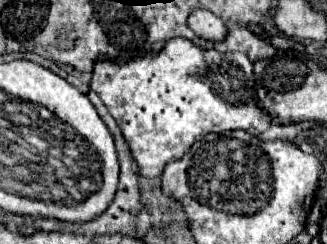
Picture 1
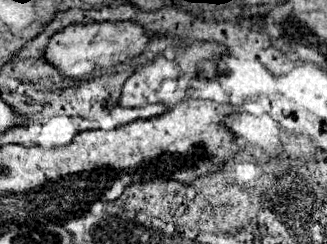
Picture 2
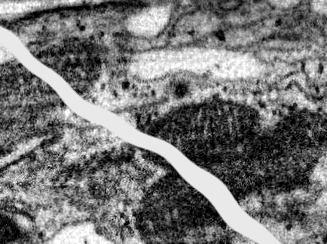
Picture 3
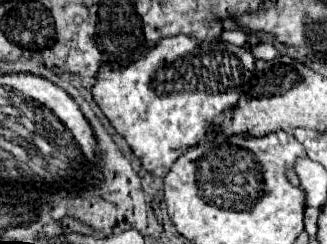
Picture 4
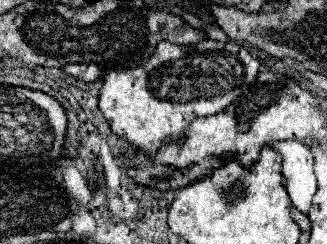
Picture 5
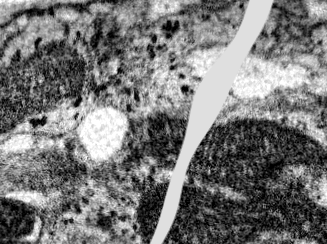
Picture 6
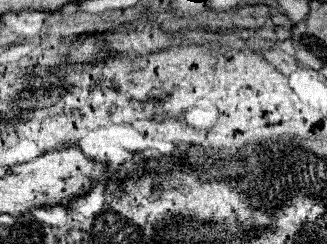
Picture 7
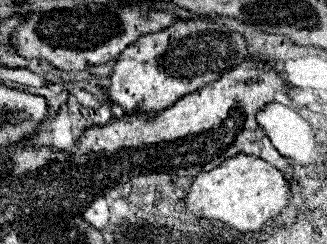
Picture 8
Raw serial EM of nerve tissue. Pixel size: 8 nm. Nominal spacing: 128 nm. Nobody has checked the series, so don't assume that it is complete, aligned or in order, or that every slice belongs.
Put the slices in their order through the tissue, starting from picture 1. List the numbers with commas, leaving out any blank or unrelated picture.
1, 4, 5, 8, 2, 7, 6, 3

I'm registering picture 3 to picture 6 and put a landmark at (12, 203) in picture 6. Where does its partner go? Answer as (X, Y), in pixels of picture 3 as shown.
(11, 214)

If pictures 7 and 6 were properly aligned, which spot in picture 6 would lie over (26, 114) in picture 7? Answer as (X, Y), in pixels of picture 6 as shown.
(22, 110)

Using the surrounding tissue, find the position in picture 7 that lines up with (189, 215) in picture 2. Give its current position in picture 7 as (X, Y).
(191, 220)

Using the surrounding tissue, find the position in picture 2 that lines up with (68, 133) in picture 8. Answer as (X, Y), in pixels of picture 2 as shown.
(65, 142)

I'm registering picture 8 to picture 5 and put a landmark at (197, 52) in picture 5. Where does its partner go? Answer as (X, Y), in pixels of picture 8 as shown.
(192, 33)

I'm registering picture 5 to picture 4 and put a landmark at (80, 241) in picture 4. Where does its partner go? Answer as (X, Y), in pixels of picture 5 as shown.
(78, 242)

